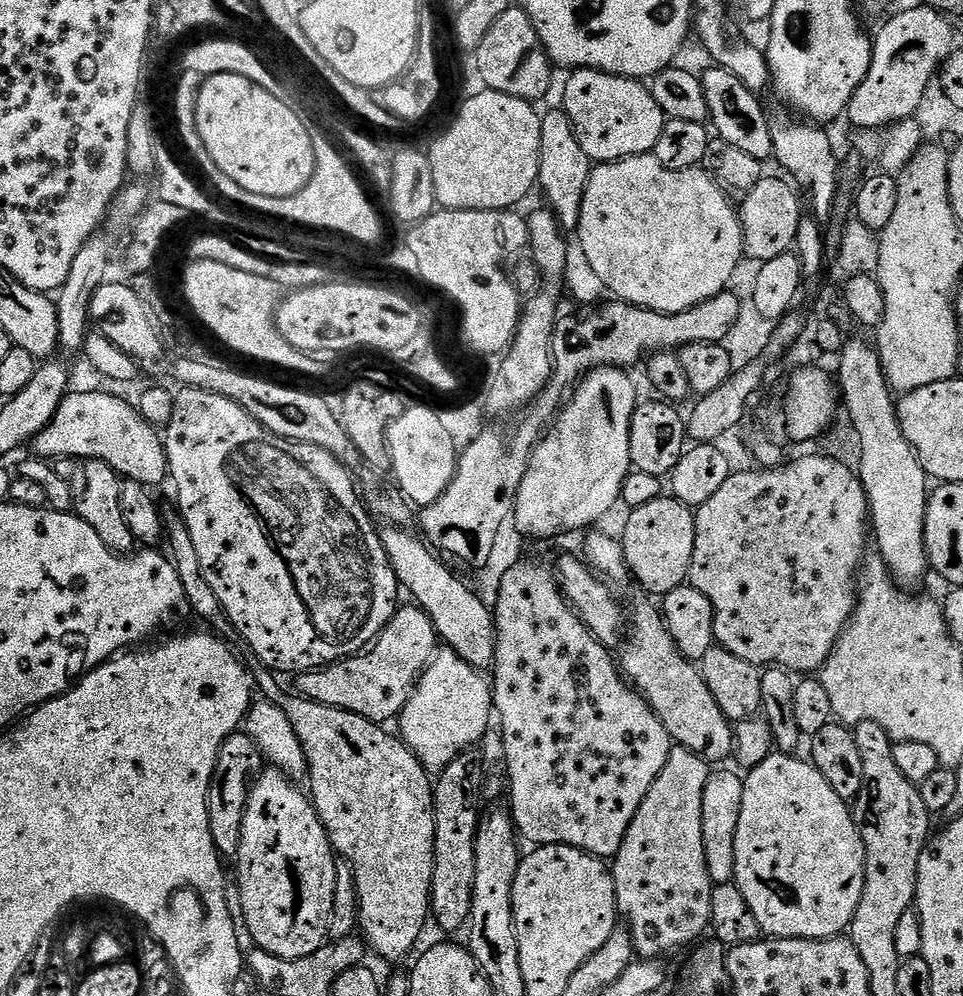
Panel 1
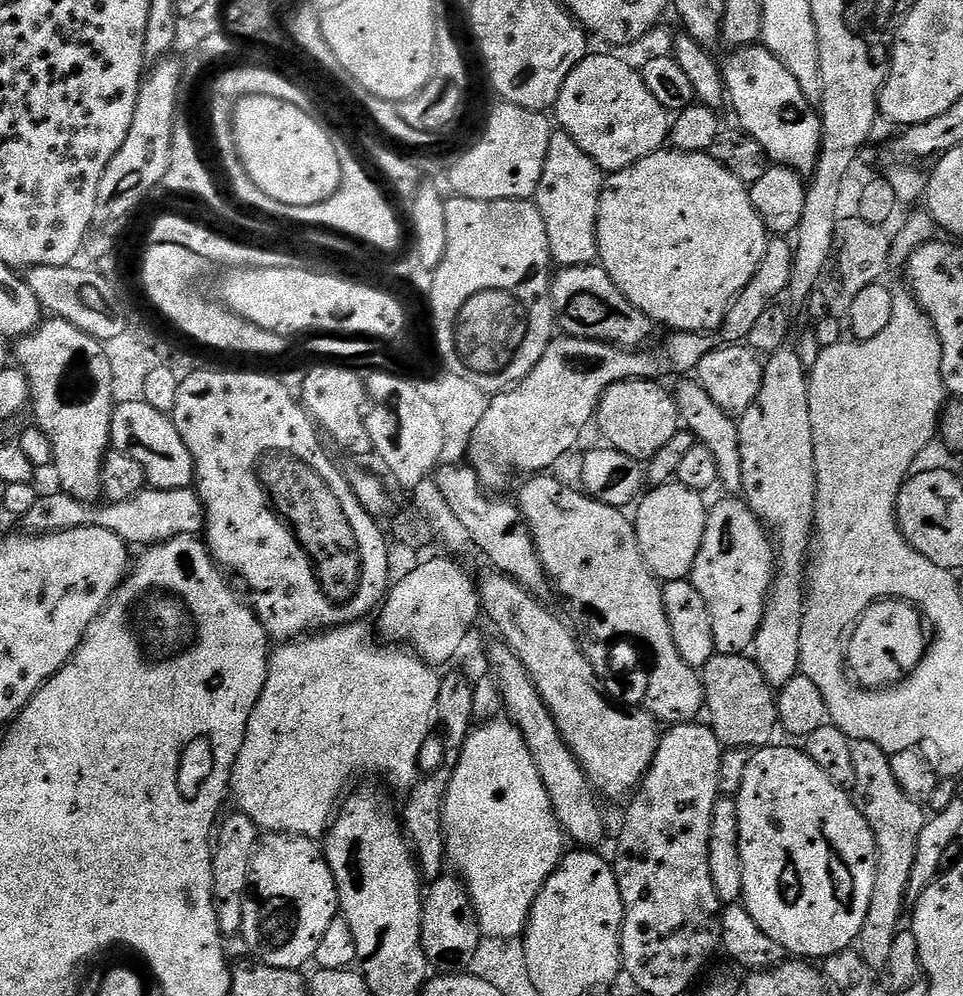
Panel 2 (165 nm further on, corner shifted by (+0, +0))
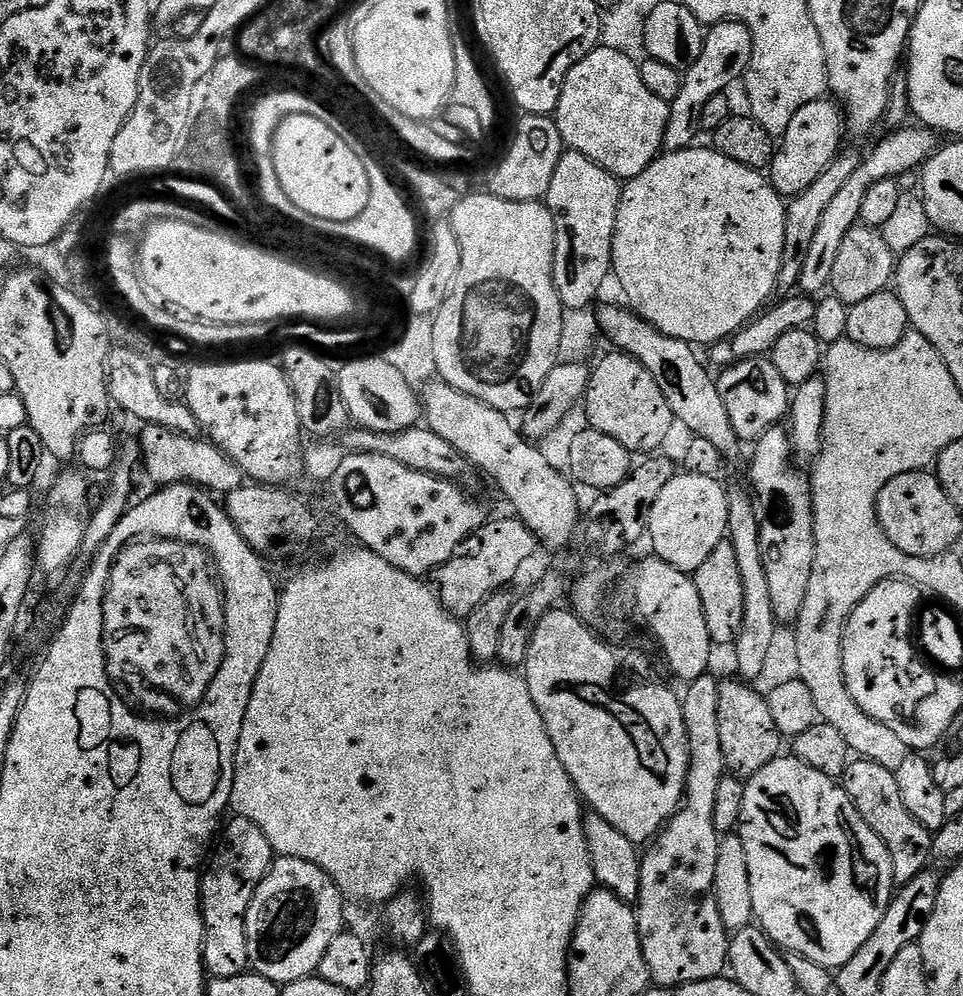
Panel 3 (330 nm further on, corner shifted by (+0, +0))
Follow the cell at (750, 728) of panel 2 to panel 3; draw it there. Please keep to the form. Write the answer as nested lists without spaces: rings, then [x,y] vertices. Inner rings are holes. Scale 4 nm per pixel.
[[[743,679],[736,680],[720,680],[720,689],[718,690],[718,734],[722,741],[722,758],[724,759],[725,769],[731,775],[747,778],[758,774],[758,770],[762,770],[762,766],[766,766],[771,760],[781,755],[782,737],[778,726],[774,726],[774,717],[770,714],[770,706],[766,699],[765,693],[755,692],[751,683],[745,682]]]

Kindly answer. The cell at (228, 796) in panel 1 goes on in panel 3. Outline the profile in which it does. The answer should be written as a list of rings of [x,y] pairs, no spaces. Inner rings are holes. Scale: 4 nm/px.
[[[236,816],[232,821],[225,823],[222,828],[222,835],[215,845],[216,857],[207,865],[200,882],[200,910],[204,914],[204,966],[213,977],[225,980],[235,976],[243,976],[249,971],[248,963],[248,939],[246,938],[246,914],[258,886],[268,876],[272,868],[274,853],[266,834],[254,826],[244,816]]]

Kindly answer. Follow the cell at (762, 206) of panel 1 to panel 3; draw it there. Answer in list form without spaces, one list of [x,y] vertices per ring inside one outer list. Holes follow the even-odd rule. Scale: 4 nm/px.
[[[835,99],[815,100],[790,118],[790,126],[779,137],[776,155],[770,165],[770,179],[778,195],[791,198],[802,194],[806,186],[812,185],[826,166],[836,159],[842,151],[840,143],[846,140],[846,125],[841,105]]]

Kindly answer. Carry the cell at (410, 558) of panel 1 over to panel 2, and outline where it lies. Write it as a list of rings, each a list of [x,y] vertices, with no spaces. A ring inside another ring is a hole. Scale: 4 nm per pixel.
[[[497,642],[493,648],[491,646],[490,664],[494,669],[503,711],[507,719],[524,735],[530,754],[534,758],[534,766],[538,766],[538,774],[546,786],[546,794],[550,794],[556,821],[560,823],[569,841],[577,840],[580,843],[577,845],[580,846],[596,846],[596,843],[604,836],[604,816],[596,805],[597,793],[584,772],[584,767],[580,765],[575,754],[568,749],[568,743],[558,730],[526,666],[503,642]]]

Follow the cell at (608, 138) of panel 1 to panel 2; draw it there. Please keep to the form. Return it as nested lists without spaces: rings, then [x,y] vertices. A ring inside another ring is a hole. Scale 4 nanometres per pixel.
[[[589,54],[570,70],[556,99],[554,120],[605,174],[661,151],[670,136],[670,114],[646,90],[643,75],[610,54]]]

